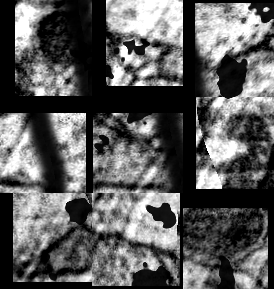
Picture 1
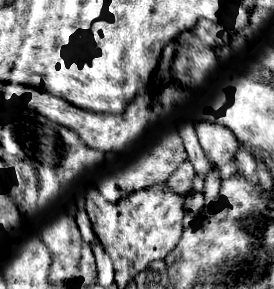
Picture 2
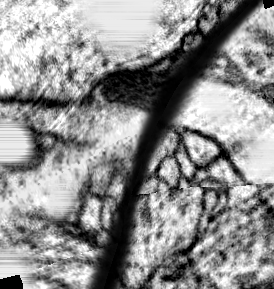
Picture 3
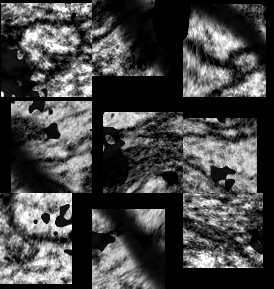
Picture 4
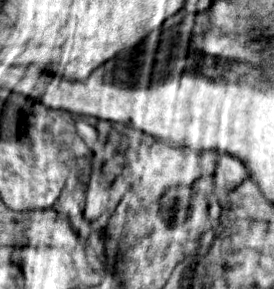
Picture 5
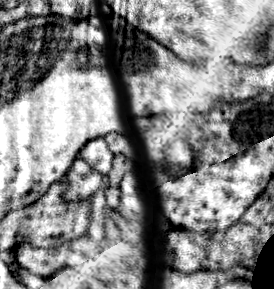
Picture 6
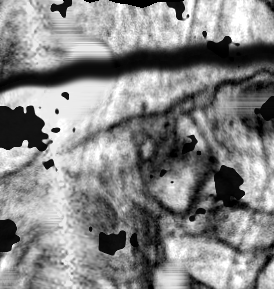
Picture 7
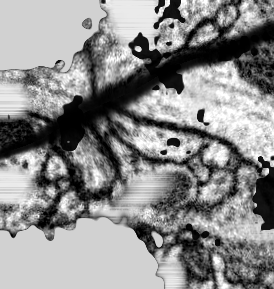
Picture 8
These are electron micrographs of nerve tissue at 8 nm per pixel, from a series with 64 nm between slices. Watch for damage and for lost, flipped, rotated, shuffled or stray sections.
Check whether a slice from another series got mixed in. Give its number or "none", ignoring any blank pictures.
4

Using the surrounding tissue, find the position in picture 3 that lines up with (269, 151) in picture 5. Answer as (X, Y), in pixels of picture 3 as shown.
(237, 134)

